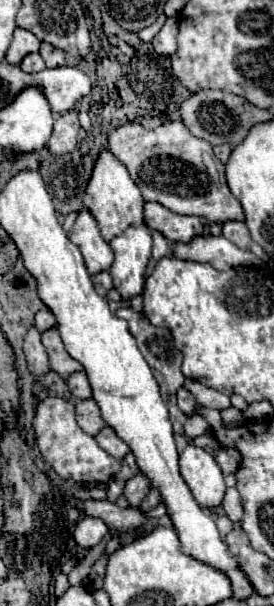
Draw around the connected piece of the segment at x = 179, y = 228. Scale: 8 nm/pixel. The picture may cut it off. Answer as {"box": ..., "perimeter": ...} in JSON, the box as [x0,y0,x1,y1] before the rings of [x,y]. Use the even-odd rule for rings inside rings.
{"box":[144,202,202,242],"perimeter":[[[158,202],[144,204],[144,222],[148,228],[160,230],[170,242],[190,242],[190,238],[202,234],[202,222],[198,216],[174,214]]]}

